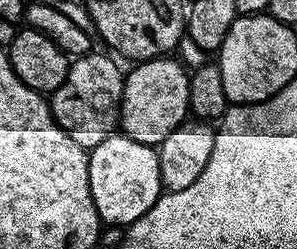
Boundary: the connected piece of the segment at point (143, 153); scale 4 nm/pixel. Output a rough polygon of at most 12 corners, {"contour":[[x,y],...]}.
{"contour":[[116,132],[87,156],[100,219],[130,227],[161,193],[159,152]]}

